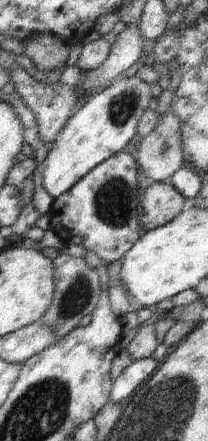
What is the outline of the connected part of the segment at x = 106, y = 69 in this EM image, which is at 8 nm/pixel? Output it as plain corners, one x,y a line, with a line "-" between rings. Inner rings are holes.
127,24
121,33
116,35
116,42
111,44
107,59
95,69
82,71
83,79
73,86
78,97
85,103
98,88
109,84
119,77
133,63
141,60
143,35
139,25

